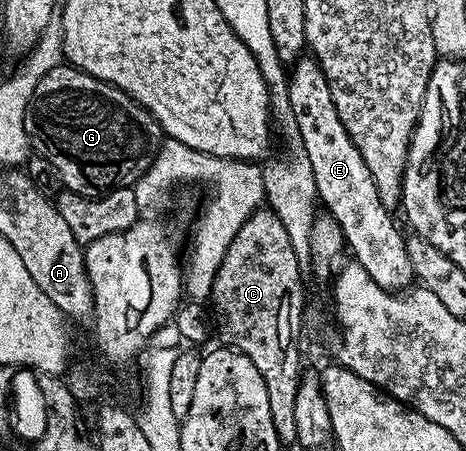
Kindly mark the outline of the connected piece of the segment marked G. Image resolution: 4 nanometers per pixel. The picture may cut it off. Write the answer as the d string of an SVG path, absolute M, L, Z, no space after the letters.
M68 63L50 68L35 87L25 115L25 130L30 146L59 171L62 186L70 193L81 193L85 197L95 197L118 187L136 186L151 167L163 140L161 124L148 109L138 105L122 89L95 79Z

